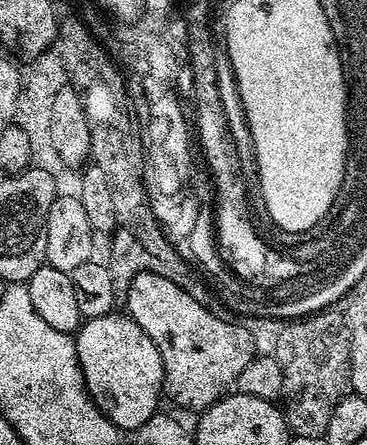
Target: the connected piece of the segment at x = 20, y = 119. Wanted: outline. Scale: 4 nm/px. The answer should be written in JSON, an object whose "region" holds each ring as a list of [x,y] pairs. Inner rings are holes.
{"region":[[[57,37],[52,44],[37,59],[32,61],[30,72],[24,75],[20,96],[17,98],[16,123],[21,125],[21,129],[28,136],[29,147],[32,156],[32,165],[39,170],[46,171],[56,180],[56,190],[58,197],[71,196],[78,198],[82,194],[82,178],[80,173],[72,167],[63,164],[59,157],[59,152],[55,149],[52,135],[48,126],[48,104],[52,102],[52,92],[56,89],[58,82],[67,80],[66,66],[63,64],[61,53],[62,41]]]}

